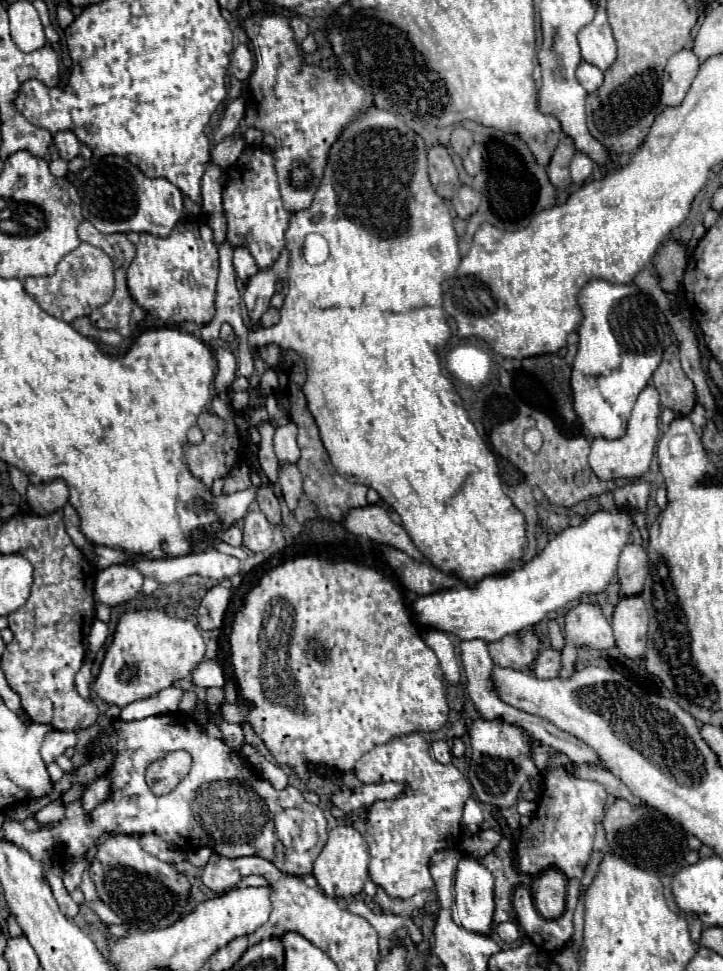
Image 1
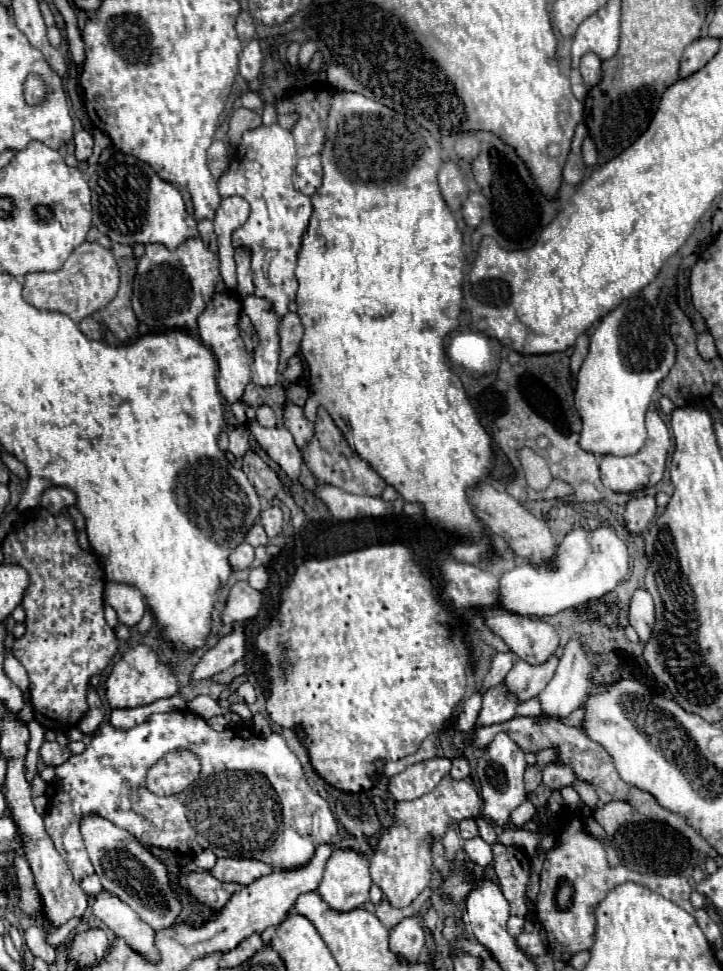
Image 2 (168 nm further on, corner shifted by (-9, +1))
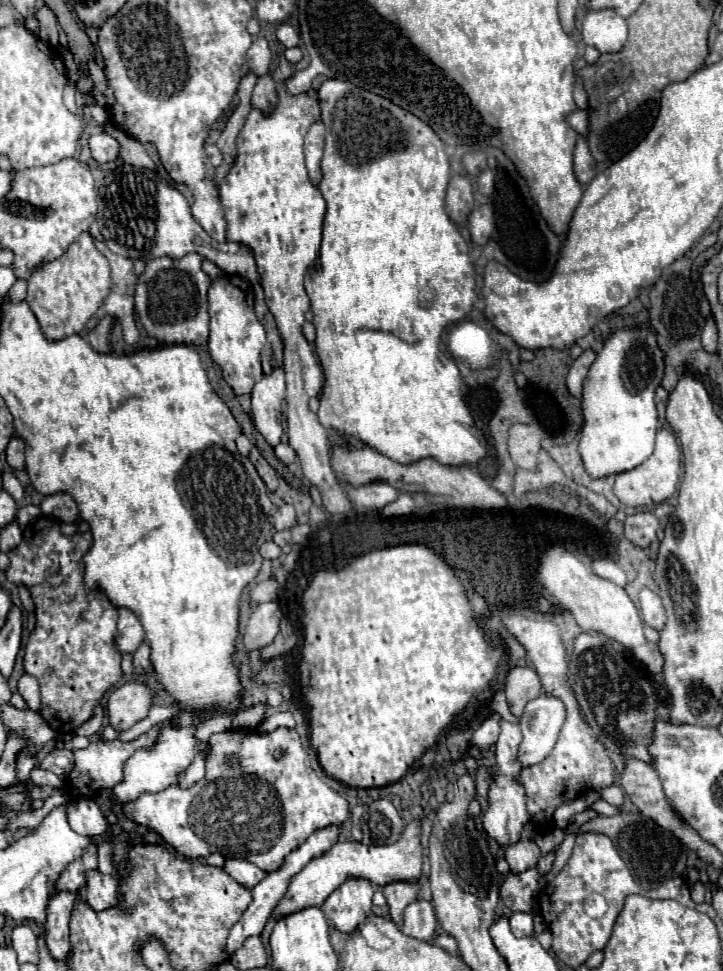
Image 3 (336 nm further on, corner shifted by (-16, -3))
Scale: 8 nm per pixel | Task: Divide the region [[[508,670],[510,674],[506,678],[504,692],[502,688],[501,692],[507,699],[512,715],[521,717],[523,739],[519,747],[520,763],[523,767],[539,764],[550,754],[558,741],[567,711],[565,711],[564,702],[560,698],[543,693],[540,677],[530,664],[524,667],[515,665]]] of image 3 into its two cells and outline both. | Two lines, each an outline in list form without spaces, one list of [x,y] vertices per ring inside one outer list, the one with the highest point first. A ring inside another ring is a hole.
[[[530,664],[524,667],[515,665],[515,667],[510,667],[508,670],[510,674],[506,678],[504,692],[502,688],[501,692],[507,699],[512,715],[521,717],[526,704],[543,694],[542,682],[538,677],[538,673]]]
[[[540,694],[530,700],[521,714],[523,739],[519,759],[523,767],[539,764],[558,741],[567,716],[565,705],[557,696]]]

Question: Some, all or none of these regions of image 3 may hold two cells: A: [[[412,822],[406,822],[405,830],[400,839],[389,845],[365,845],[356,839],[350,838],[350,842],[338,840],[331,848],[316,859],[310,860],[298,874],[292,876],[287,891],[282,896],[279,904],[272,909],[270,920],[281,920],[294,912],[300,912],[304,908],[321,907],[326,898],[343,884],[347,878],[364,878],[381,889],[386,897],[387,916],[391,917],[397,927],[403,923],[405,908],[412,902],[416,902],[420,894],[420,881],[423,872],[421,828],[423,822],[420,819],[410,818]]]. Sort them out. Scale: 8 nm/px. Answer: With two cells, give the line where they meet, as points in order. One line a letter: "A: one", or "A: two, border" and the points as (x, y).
A: two, border (418, 881), (397, 879), (388, 881), (379, 887)

